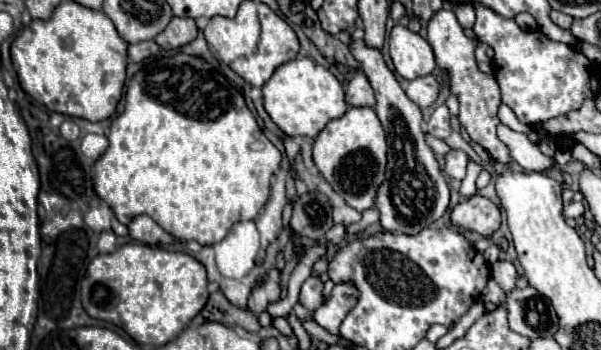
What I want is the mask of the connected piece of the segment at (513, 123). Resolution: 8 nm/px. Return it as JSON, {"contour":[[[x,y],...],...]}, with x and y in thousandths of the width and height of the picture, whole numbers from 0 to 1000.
{"contour":[[[835,300],[835,306],[829,311],[829,334],[832,334],[832,346],[835,346],[842,363],[849,363],[852,374],[865,374],[865,380],[882,374],[882,363],[875,363],[872,351],[865,351],[862,334],[852,323],[852,311],[842,306],[842,300]]]}

